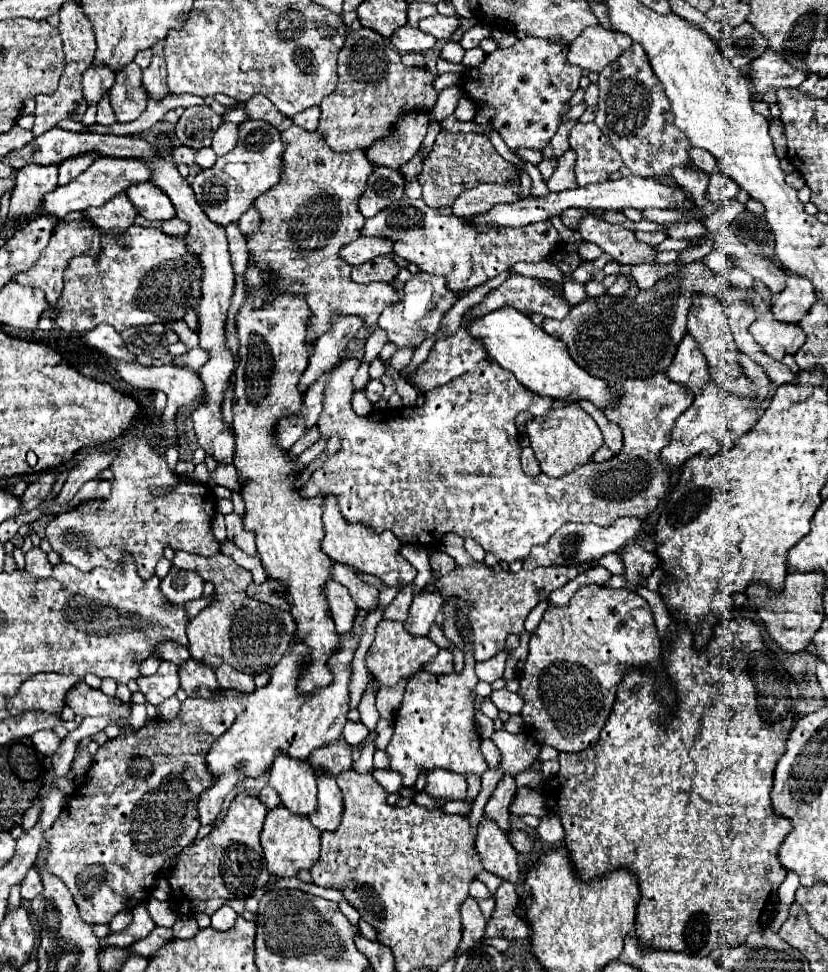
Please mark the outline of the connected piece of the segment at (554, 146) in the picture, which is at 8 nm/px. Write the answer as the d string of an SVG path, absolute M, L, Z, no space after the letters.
M568 120L568 122L562 122L562 124L560 124L556 136L554 136L554 138L550 140L550 144L542 150L544 158L560 158L560 156L570 148L570 146L568 146L568 134L570 134L570 130L572 130L574 124L576 124L574 120Z

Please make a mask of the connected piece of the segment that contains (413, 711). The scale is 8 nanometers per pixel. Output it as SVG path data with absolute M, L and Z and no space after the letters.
M472 606L462 608L464 616L460 620L460 626L464 630L464 670L438 676L430 672L416 672L410 678L402 706L396 712L394 736L386 748L386 754L390 758L390 770L402 774L402 784L406 788L414 786L416 778L422 772L430 772L434 768L444 768L460 776L482 774L488 770L488 764L480 754L480 734L474 724L472 692L476 688L478 678L475 673L474 651L468 640L470 630L466 624L466 616L471 609Z

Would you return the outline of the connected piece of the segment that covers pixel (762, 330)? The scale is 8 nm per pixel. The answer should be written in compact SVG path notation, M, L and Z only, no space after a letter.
M772 310L756 318L756 322L750 326L750 334L776 362L780 362L786 354L796 354L806 340L800 326L778 322Z

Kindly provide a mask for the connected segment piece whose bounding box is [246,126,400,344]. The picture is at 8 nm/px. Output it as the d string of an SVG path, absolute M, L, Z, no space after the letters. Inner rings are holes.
M300 126L284 130L282 140L286 148L282 152L280 184L256 200L262 222L260 228L246 238L248 264L268 274L266 284L274 294L304 296L312 310L308 344L314 344L330 330L334 314L360 316L364 328L374 330L382 310L388 304L396 304L400 296L390 284L354 284L350 280L350 266L338 256L342 246L360 236L364 216L358 212L358 198L374 166L368 162L364 150L338 154L328 148L320 132L306 132Z

